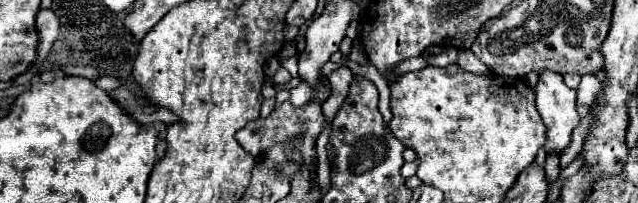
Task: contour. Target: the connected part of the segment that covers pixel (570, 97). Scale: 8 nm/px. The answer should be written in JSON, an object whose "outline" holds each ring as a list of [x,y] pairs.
{"outline":[[[542,71],[536,85],[536,109],[546,125],[544,149],[548,155],[560,155],[580,123],[576,111],[576,91],[566,87],[560,73]]]}

